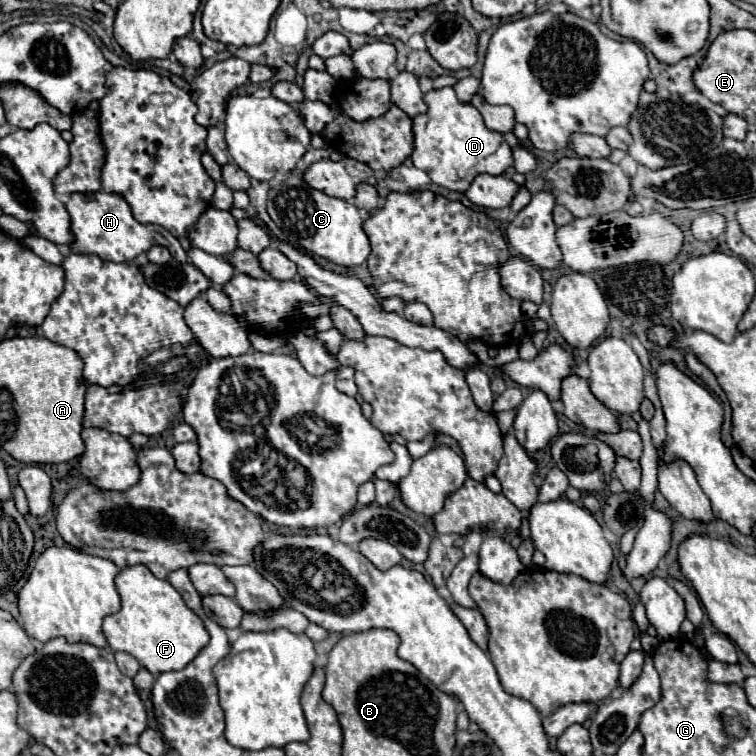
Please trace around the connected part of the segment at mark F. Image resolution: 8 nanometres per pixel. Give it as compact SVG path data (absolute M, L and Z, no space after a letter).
M145 565L125 567L115 577L121 611L105 617L103 635L113 651L133 655L153 675L183 669L207 643L203 621L185 605L179 591L165 579L157 579Z

